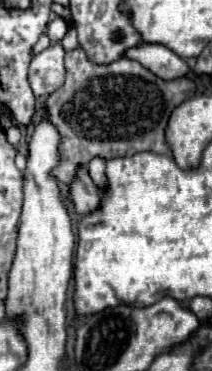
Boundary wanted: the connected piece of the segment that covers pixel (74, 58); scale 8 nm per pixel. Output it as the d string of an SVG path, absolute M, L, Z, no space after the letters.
M69 50L65 54L65 68L65 84L47 100L47 114L63 138L61 164L55 168L55 176L61 182L71 184L77 170L81 166L87 168L95 156L109 160L145 150L165 156L171 154L165 142L165 126L173 108L195 92L195 84L189 78L165 82L129 58L95 66L83 50Z

